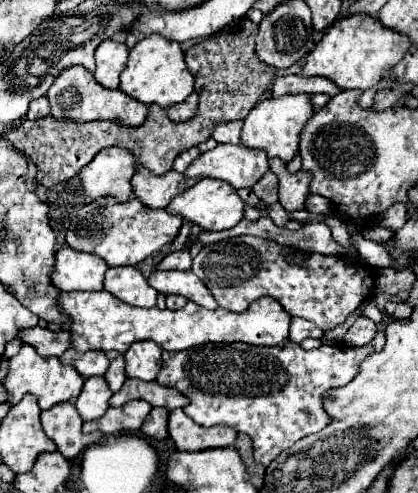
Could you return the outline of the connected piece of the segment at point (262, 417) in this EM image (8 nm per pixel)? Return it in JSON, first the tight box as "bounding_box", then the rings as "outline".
{"bounding_box":[158,332,384,466],"outline":[[[378,332],[372,342],[366,346],[344,346],[344,344],[324,344],[318,350],[304,350],[300,344],[294,344],[292,340],[286,340],[284,346],[252,346],[244,342],[232,342],[232,344],[202,344],[188,348],[184,352],[164,352],[162,354],[162,370],[158,374],[158,382],[162,386],[172,386],[180,390],[190,404],[184,408],[184,412],[198,422],[200,426],[214,426],[214,424],[228,424],[230,428],[244,432],[254,442],[254,458],[256,462],[268,466],[282,450],[288,450],[294,442],[300,438],[320,432],[330,424],[330,416],[324,410],[324,394],[330,388],[344,386],[348,380],[356,376],[356,370],[360,362],[372,354],[380,352],[384,348],[384,332]]]}

